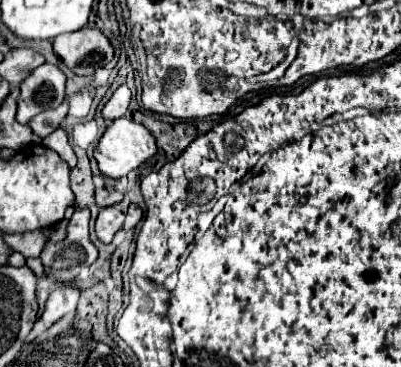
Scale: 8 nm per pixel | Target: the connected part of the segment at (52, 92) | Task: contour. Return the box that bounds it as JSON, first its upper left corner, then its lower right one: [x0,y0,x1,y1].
[17,63,65,123]

